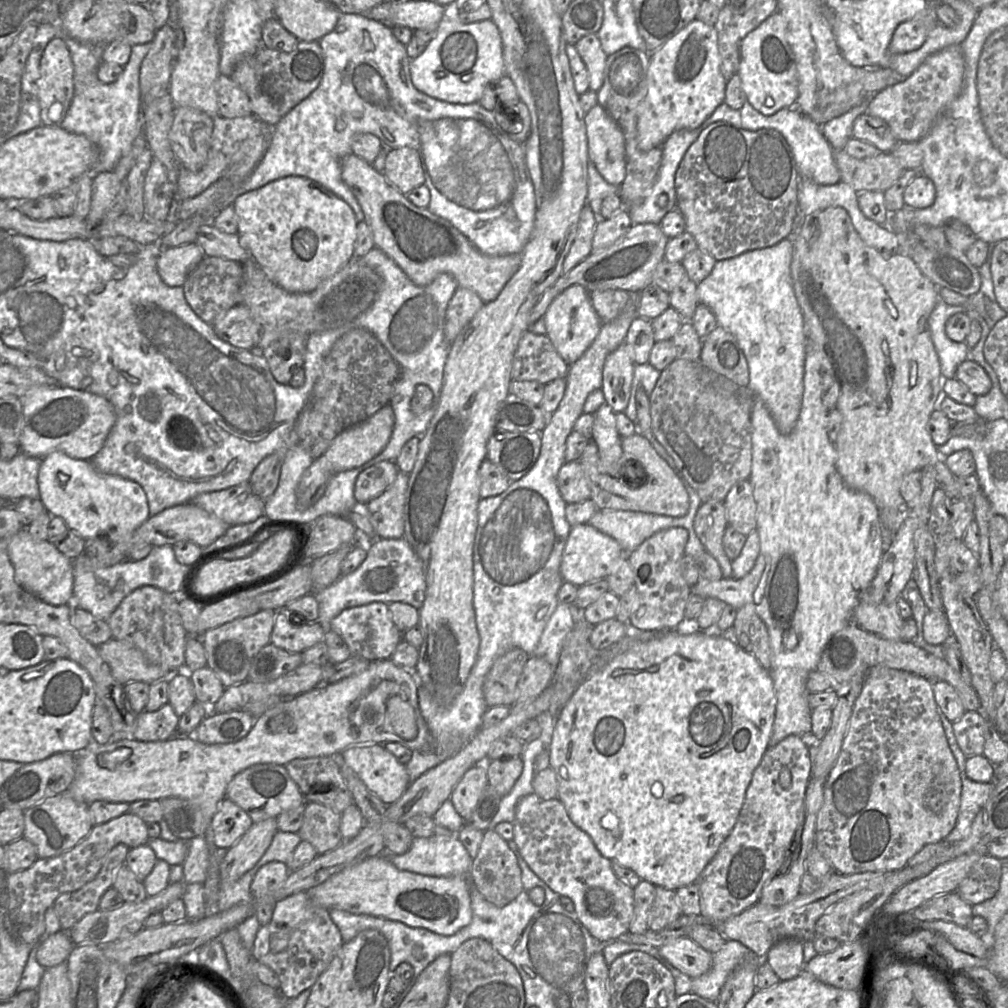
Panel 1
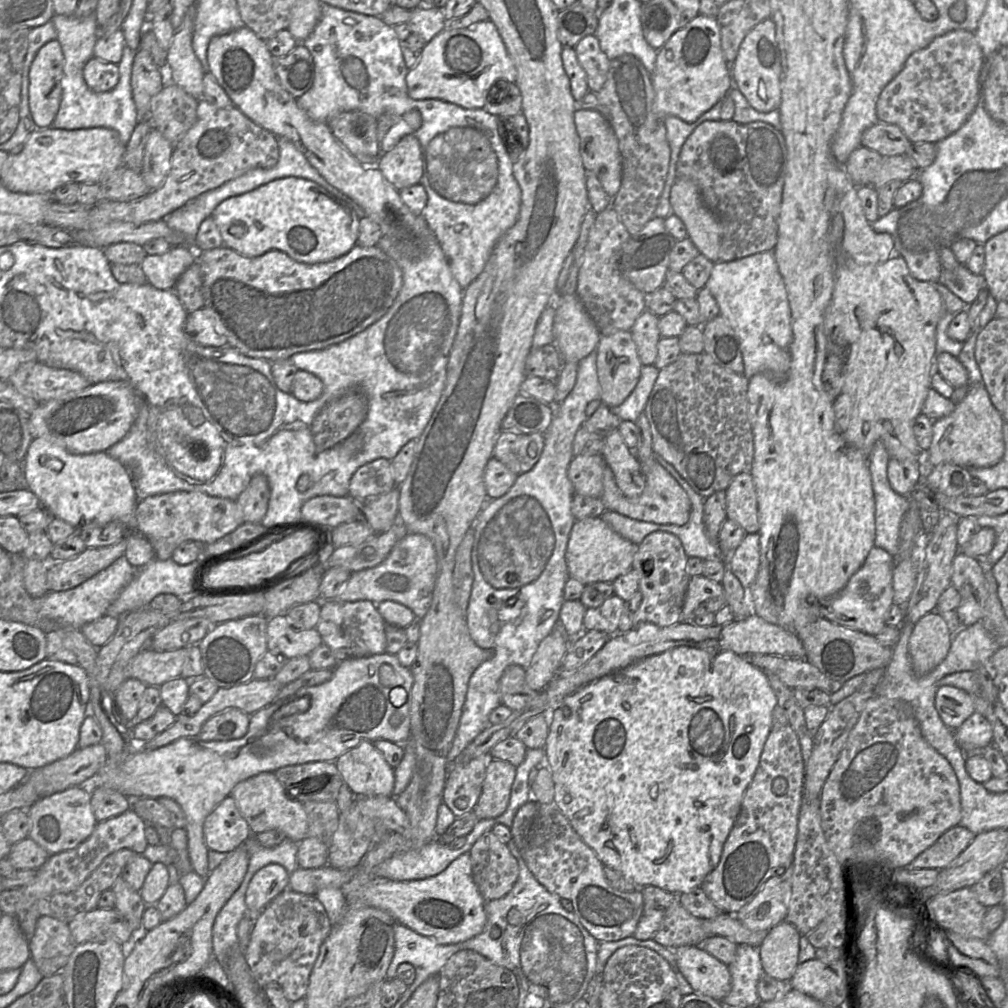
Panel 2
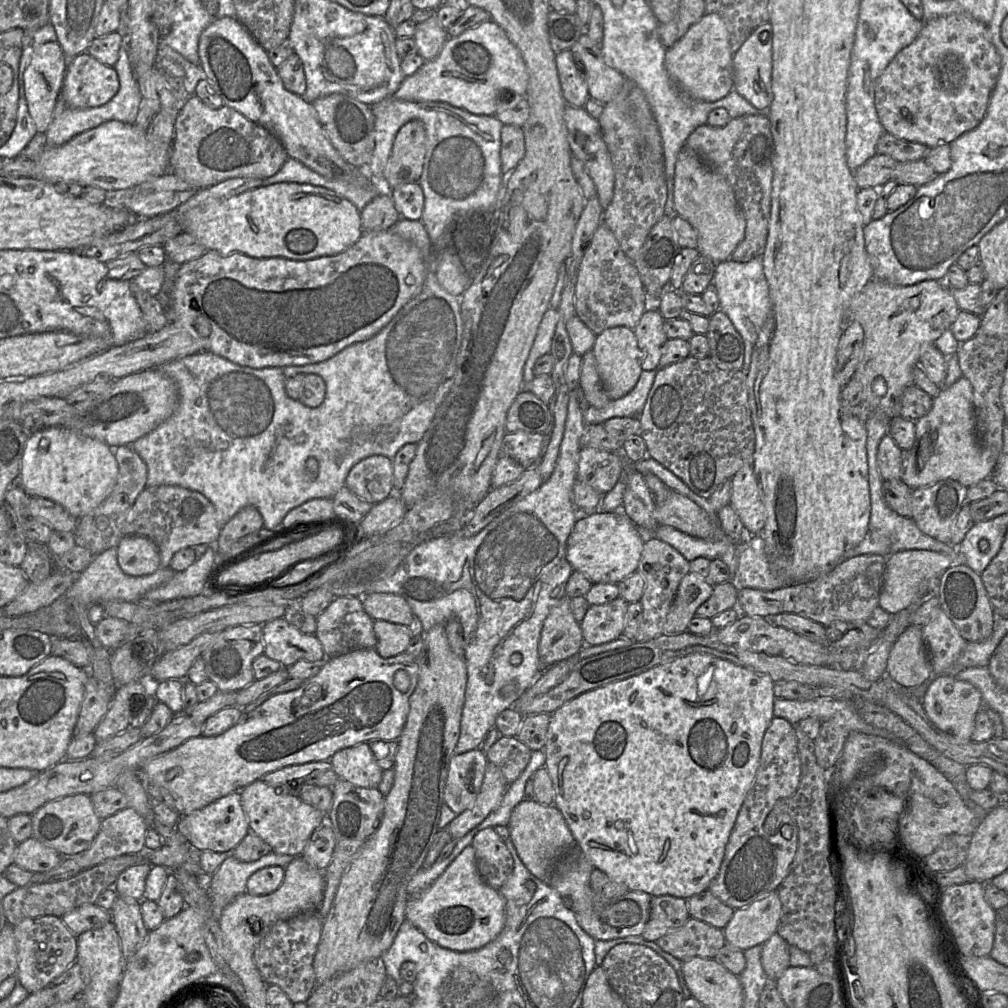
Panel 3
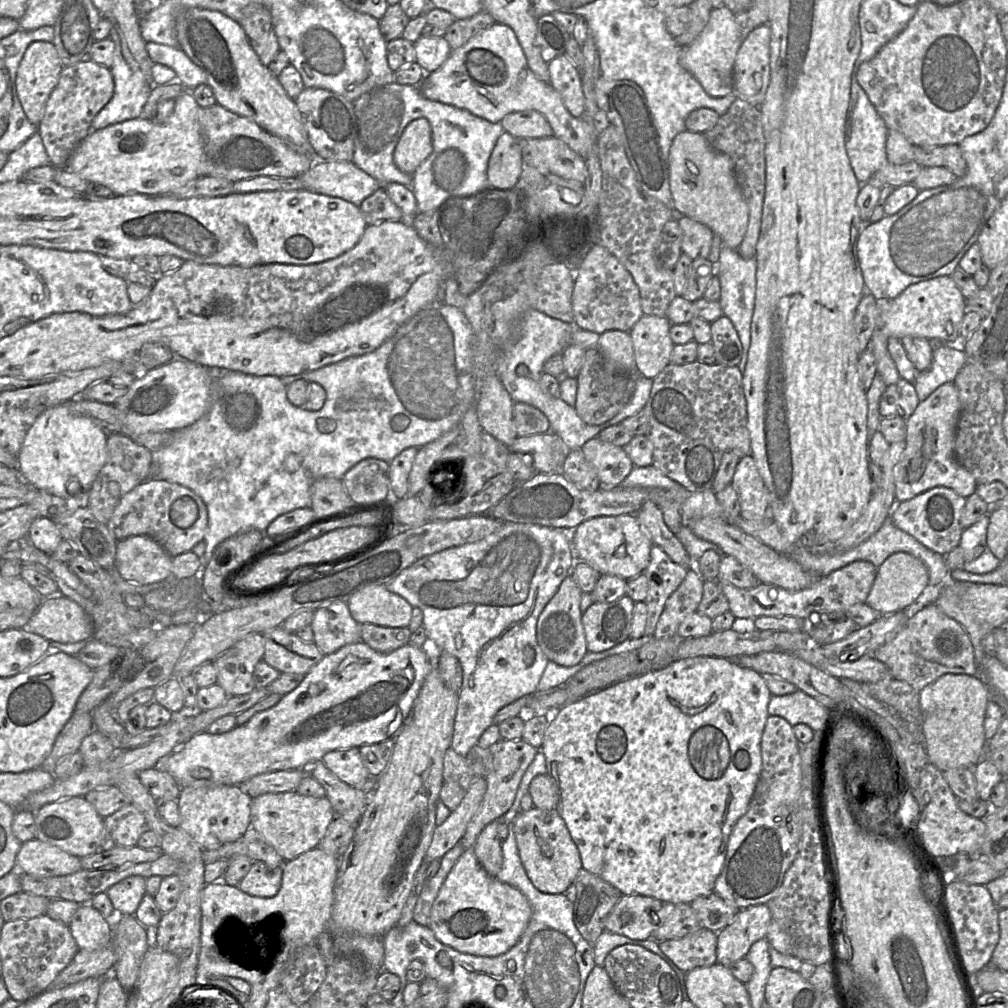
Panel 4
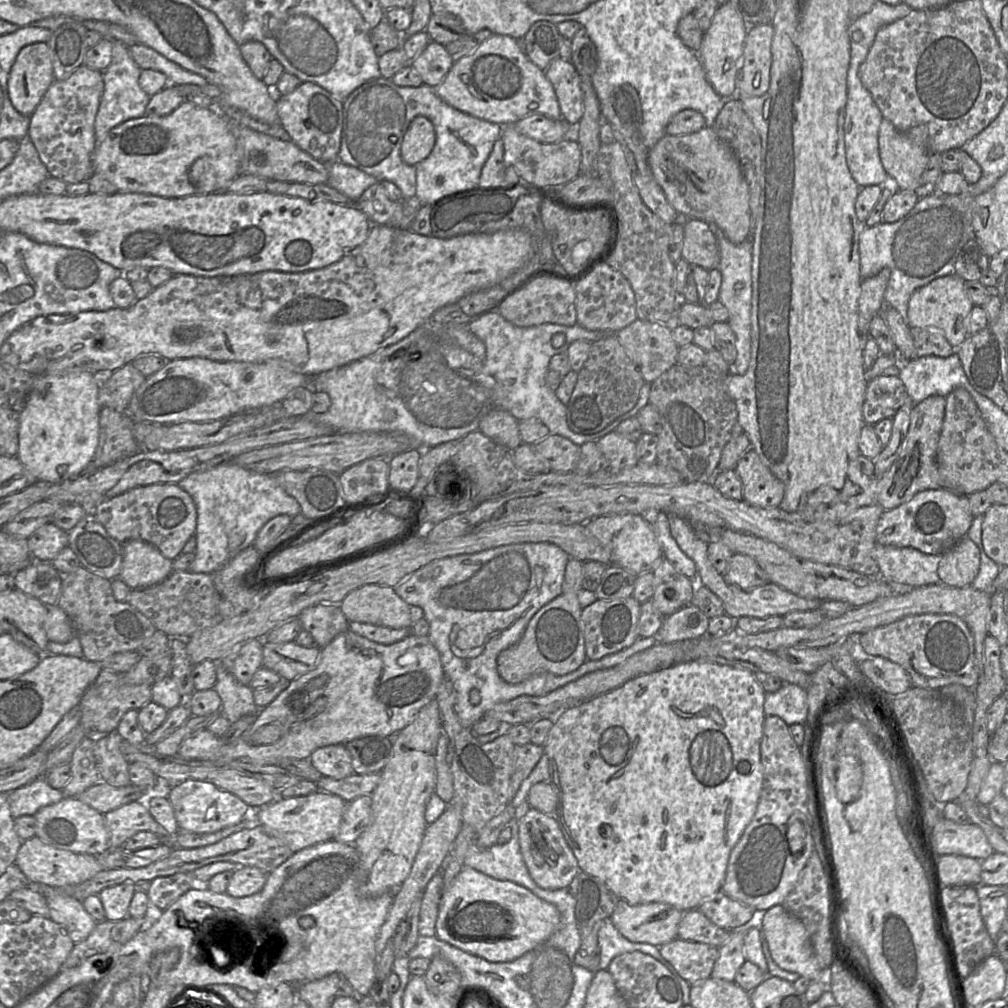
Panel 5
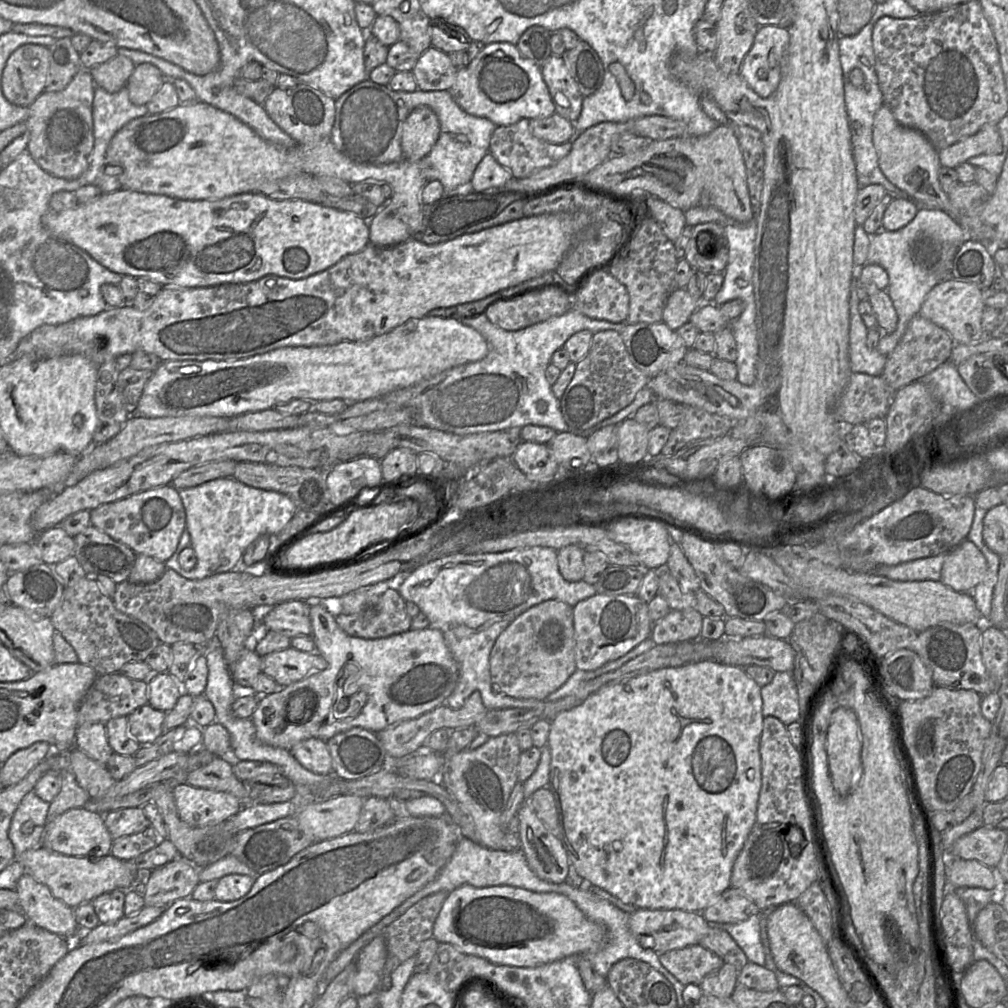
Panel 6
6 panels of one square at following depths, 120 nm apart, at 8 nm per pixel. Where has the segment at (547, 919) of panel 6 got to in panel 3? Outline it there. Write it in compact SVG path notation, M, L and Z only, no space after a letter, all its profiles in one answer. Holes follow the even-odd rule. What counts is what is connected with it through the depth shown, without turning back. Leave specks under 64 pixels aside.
M468 845L427 890L409 898L405 917L438 945L453 951L473 951L493 941L503 930L505 900L481 878L474 847Z

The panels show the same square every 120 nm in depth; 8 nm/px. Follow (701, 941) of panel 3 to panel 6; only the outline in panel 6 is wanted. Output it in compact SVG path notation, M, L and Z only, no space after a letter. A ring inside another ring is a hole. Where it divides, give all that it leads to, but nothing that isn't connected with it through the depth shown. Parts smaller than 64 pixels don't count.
M691 945L659 954L661 964L683 985L700 985L703 978L725 963L722 958L701 946Z

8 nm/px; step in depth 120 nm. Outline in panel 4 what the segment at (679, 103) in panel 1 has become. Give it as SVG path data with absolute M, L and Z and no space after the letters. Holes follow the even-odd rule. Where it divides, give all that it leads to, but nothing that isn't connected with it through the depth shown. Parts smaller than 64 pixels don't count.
M722 5L713 8L709 20L688 46L682 47L680 64L700 83L712 97L724 97L734 92L734 62L742 41L734 13Z

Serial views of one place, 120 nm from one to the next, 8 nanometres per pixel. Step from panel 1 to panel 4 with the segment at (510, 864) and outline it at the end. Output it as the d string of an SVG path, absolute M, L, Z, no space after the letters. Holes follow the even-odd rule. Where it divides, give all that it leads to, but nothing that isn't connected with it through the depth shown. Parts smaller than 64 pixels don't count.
M495 820L485 826L473 847L480 865L492 877L497 876L503 864L502 841L498 836L499 823Z

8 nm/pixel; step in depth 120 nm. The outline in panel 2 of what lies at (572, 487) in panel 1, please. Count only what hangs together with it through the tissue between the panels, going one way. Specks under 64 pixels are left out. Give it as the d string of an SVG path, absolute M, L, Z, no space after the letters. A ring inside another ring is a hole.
M601 453L574 456L567 475L575 494L601 498L606 462Z

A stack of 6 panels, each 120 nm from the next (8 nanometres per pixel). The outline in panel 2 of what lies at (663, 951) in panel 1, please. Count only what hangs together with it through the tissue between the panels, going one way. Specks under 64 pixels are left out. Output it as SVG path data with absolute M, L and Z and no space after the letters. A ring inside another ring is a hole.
M680 946L672 950L679 971L694 992L720 1002L729 994L731 975L727 965L700 946Z

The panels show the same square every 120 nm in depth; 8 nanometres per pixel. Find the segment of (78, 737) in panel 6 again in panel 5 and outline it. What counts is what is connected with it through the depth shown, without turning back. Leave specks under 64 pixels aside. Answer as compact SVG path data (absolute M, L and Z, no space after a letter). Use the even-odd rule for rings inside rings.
M116 731L94 737L94 754L100 781L115 787L131 785L129 763L119 750L121 738Z

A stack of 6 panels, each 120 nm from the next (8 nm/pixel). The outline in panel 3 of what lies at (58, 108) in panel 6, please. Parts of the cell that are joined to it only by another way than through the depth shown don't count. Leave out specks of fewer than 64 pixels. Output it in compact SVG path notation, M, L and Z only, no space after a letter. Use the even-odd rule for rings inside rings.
M85 52L69 59L60 96L70 108L87 109L107 103L118 90L114 67Z

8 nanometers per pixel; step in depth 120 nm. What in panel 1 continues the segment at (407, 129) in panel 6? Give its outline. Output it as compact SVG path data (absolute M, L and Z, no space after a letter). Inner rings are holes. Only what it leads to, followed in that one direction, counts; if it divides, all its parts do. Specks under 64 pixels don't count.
M411 147L390 149L383 173L389 183L405 195L425 183L420 155Z

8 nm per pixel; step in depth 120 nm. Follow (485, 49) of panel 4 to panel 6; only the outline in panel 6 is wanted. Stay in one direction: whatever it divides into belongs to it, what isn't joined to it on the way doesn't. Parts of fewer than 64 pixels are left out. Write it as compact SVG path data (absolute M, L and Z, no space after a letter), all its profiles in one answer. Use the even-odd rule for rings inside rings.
M508 42L482 46L466 67L457 70L455 83L448 91L466 113L488 118L497 126L512 125L521 119L547 118L555 113L541 67L523 57L517 45Z

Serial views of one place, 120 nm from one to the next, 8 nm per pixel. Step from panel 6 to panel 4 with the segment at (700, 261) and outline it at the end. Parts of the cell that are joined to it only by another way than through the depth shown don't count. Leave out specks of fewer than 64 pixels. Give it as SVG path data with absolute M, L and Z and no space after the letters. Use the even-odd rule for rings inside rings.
M686 216L677 221L683 233L682 252L692 260L708 258L714 238L713 231L705 224Z

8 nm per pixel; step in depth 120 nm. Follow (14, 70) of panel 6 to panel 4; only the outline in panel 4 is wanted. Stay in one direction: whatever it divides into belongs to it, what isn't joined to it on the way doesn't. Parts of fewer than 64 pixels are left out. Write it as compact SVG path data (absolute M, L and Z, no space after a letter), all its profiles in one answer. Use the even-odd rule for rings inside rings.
M36 41L25 51L17 70L15 87L26 117L36 126L43 118L47 100L56 87L63 68L53 42Z

